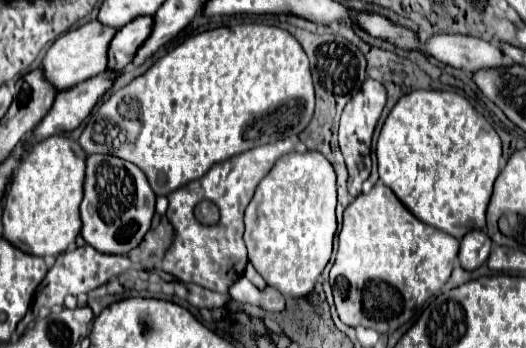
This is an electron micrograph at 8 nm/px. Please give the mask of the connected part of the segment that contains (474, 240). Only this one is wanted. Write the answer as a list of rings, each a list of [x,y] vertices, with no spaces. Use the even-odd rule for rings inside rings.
[[[482,230],[468,232],[460,242],[460,254],[458,254],[460,266],[464,270],[480,268],[490,256],[490,246],[492,246],[492,242],[486,232],[482,232]]]

